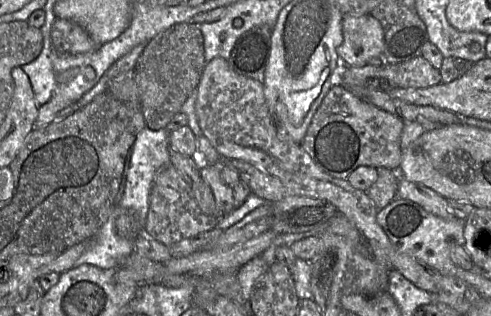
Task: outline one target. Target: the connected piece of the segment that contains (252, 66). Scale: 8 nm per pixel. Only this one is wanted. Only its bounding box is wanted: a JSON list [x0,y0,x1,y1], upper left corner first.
[229,25,272,84]

